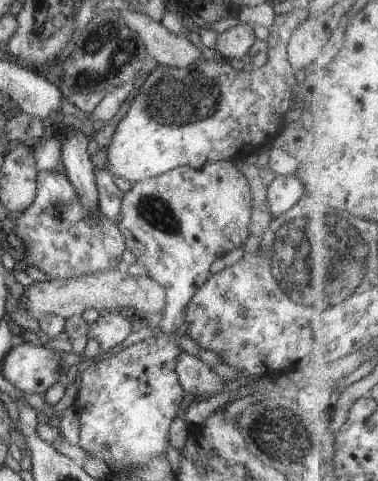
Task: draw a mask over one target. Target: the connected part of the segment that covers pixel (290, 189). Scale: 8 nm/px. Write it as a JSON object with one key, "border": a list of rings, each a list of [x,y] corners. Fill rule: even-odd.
{"border":[[[292,174],[276,175],[266,187],[266,208],[275,220],[282,220],[284,213],[303,193],[302,183]]]}

